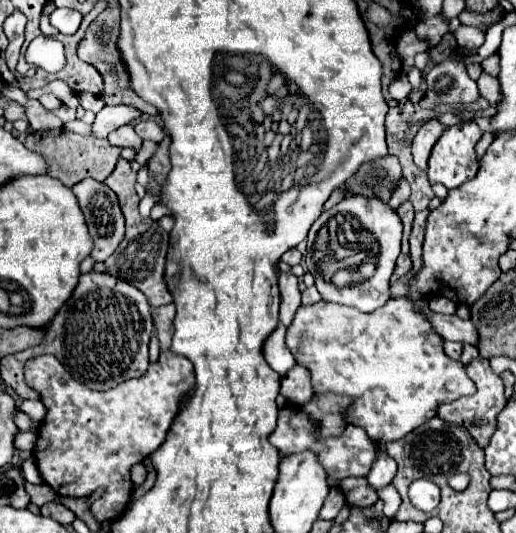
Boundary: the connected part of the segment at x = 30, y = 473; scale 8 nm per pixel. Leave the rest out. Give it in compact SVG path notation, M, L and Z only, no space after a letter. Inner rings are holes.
M28 458L28 460L22 462L22 474L24 474L24 478L28 482L34 482L34 484L42 484L44 482L42 480L42 474L40 474L36 462L34 462L34 458Z

